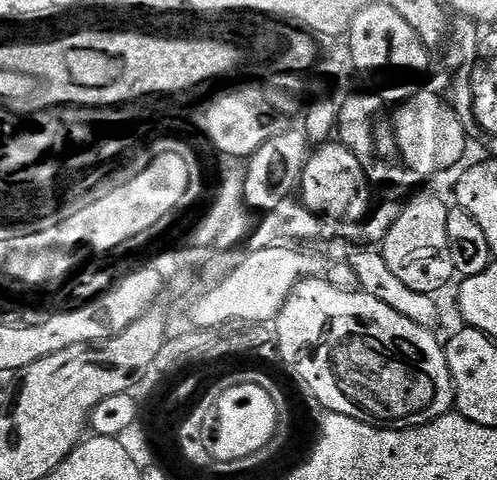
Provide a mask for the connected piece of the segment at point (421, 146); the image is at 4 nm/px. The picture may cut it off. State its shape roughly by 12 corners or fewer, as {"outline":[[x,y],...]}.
{"outline":[[419,90],[392,115],[402,161],[418,175],[466,155],[460,117]]}

